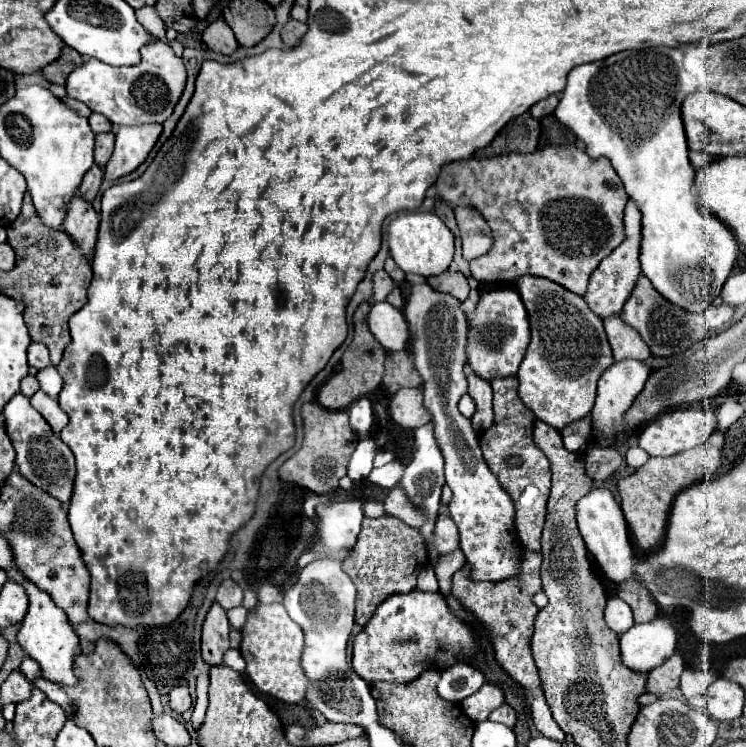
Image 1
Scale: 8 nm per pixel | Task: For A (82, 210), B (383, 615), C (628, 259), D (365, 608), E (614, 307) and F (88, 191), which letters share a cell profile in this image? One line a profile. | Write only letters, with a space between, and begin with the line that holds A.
A
B
C E
D
F

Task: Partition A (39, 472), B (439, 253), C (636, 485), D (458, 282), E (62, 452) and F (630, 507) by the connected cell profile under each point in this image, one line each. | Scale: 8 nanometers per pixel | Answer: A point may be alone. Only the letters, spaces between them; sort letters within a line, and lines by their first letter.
A E
B
C F
D

